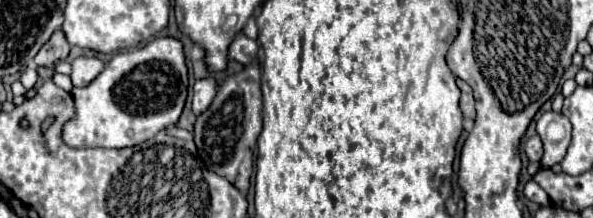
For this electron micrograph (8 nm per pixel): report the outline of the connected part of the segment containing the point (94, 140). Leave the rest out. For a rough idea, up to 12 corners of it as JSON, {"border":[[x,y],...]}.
{"border":[[181,41],[117,53],[65,123],[71,147],[123,149],[177,123]]}

